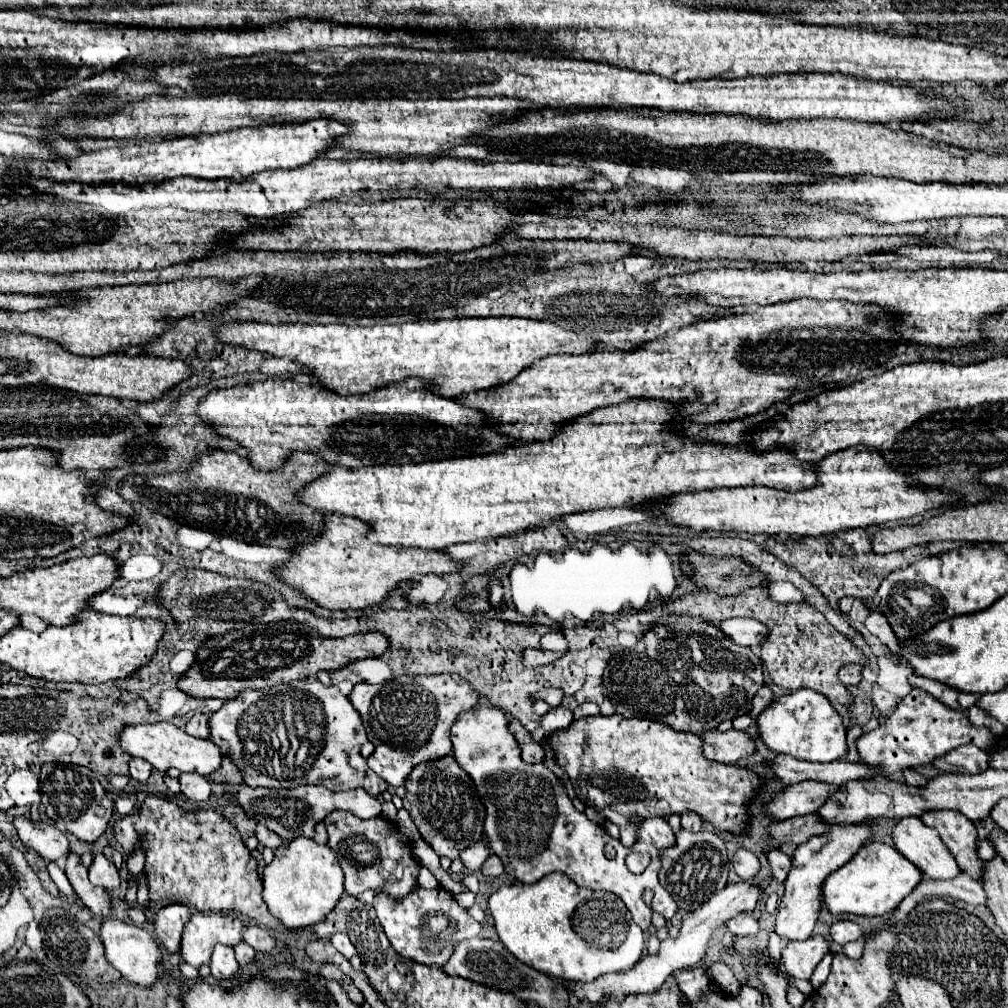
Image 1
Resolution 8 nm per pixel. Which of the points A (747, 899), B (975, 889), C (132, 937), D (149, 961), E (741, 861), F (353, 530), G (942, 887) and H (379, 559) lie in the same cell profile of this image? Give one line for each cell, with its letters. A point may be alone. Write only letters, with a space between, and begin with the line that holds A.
A
B G
C D
E
F H

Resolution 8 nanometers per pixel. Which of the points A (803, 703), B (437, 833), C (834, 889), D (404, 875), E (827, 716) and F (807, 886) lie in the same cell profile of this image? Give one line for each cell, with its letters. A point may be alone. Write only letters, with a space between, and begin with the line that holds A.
A E
B
C
D
F

